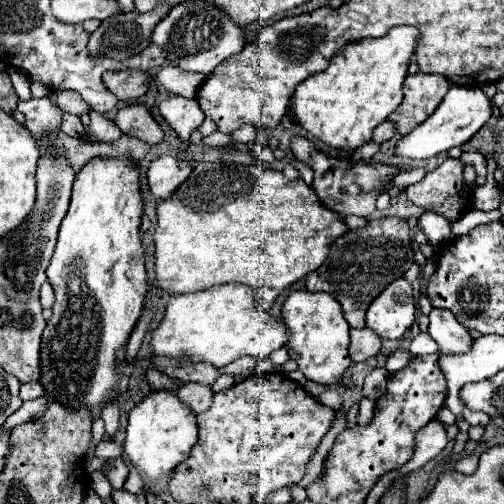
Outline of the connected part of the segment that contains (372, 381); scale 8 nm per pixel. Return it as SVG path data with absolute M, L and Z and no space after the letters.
M375 368L367 378L361 391L362 398L369 400L379 400L385 394L387 386L387 370L385 368Z

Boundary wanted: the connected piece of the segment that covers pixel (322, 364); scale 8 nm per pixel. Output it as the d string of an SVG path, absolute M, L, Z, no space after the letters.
M305 290L291 292L291 296L283 304L283 322L289 328L289 342L285 344L291 360L297 362L297 370L305 374L307 380L313 380L317 384L335 384L341 380L343 372L349 368L351 358L349 358L349 324L345 324L341 306L333 296L325 296L325 292L317 294L307 294Z

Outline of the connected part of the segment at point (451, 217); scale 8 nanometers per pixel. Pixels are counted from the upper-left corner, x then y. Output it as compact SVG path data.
M447 158L421 182L407 186L405 192L413 204L441 214L449 222L459 220L471 202L471 188L463 180L463 164L457 158Z

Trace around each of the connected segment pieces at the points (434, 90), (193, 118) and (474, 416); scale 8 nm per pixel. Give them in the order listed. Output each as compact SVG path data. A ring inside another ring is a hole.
M423 72L409 74L403 84L405 98L389 120L397 124L399 134L409 134L435 112L449 88L451 84L445 80L445 76L429 76Z
M171 94L167 100L163 100L159 110L181 140L189 140L191 132L205 120L205 114L201 112L195 98L183 98L177 94Z
M465 410L465 412L463 412L463 418L465 418L471 426L487 426L487 424L489 424L489 416L485 416L485 412Z

